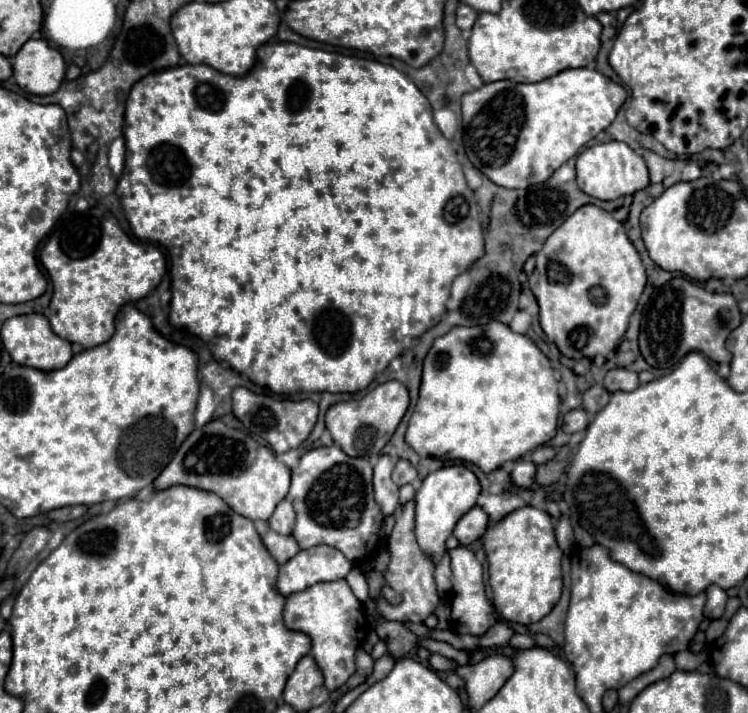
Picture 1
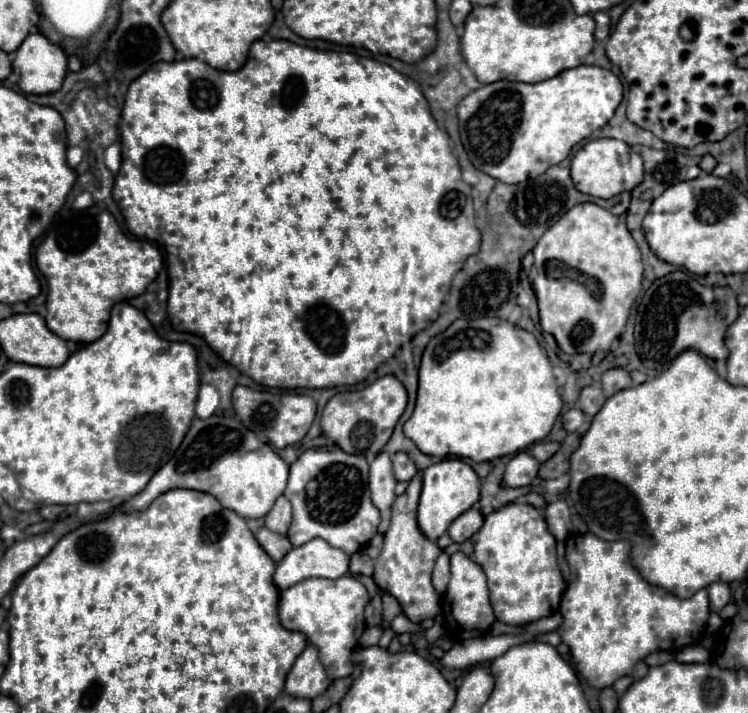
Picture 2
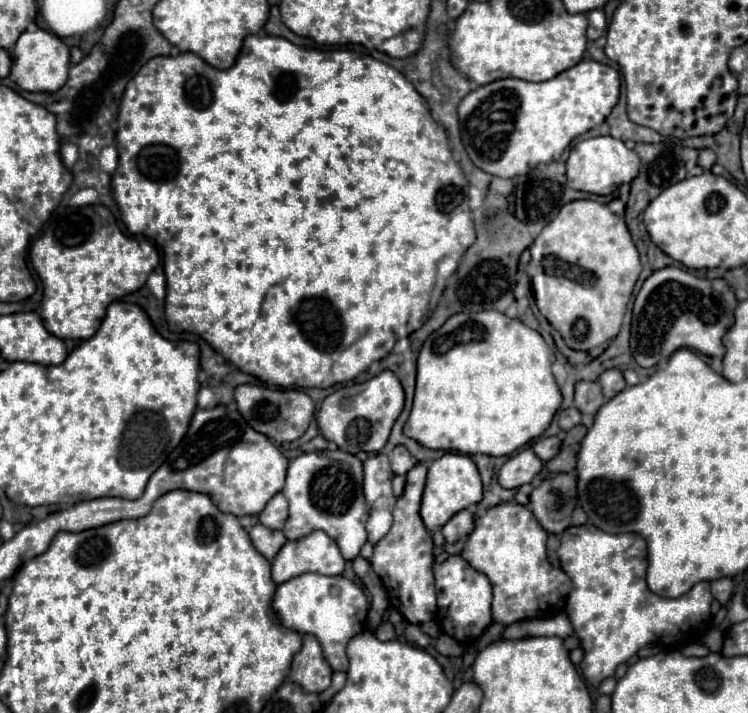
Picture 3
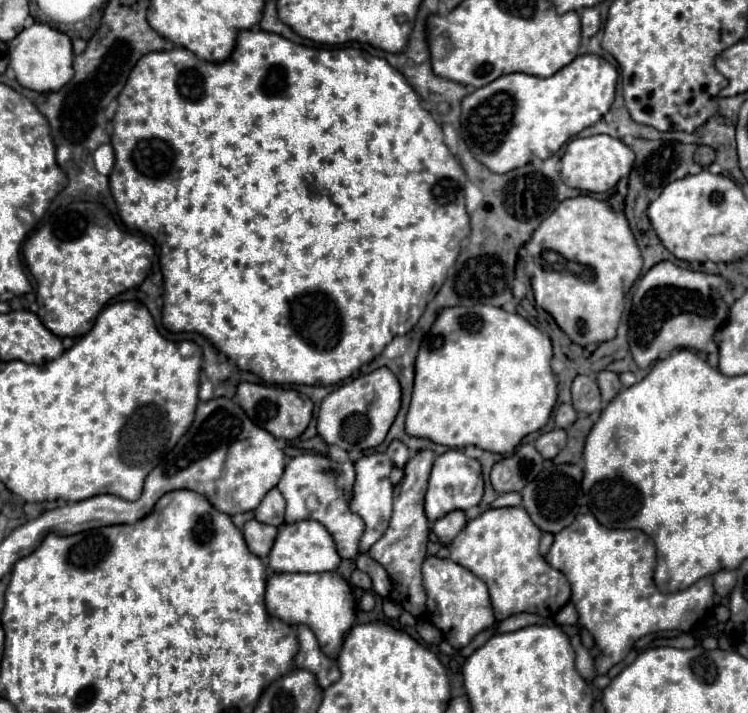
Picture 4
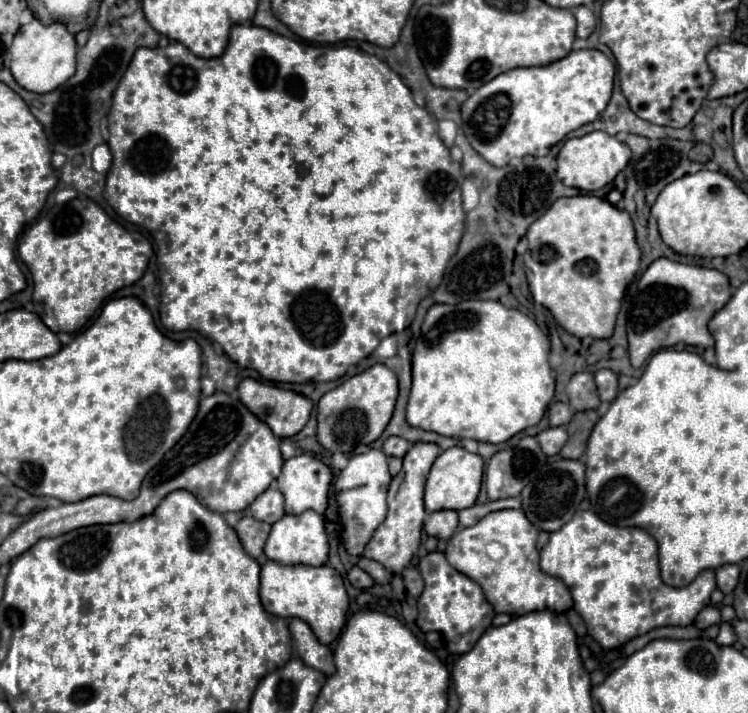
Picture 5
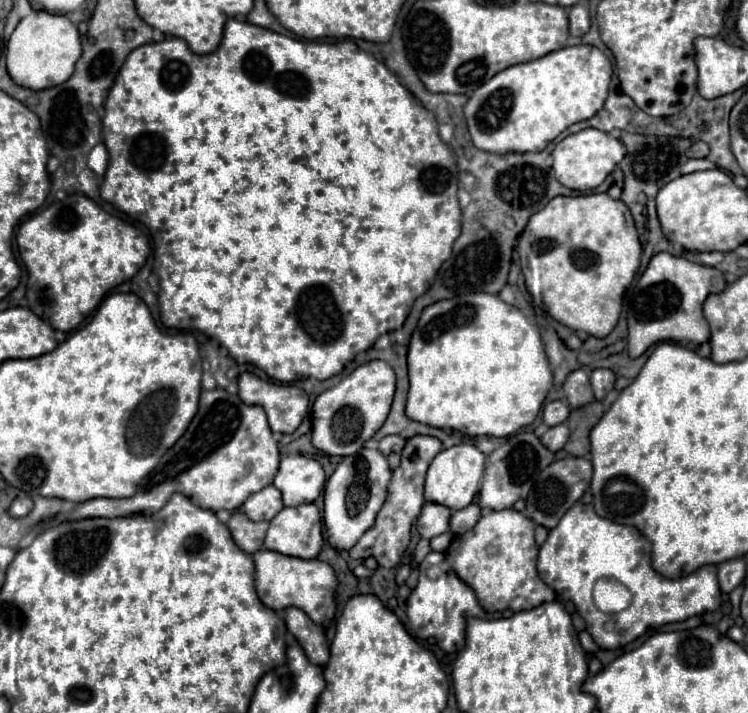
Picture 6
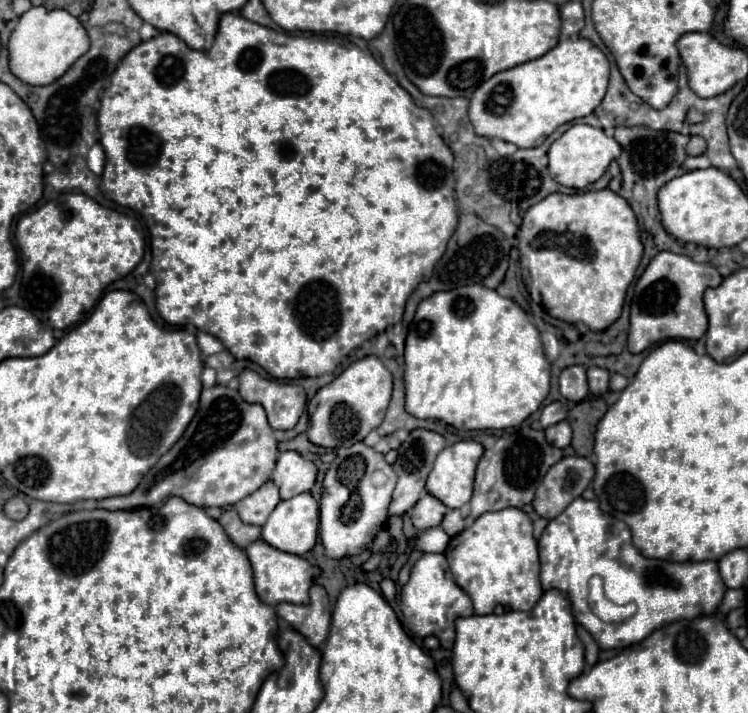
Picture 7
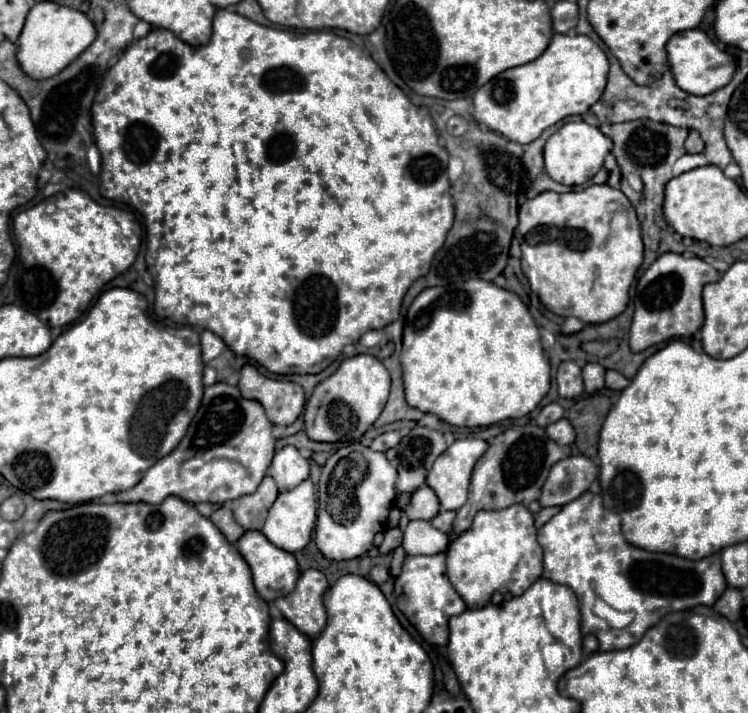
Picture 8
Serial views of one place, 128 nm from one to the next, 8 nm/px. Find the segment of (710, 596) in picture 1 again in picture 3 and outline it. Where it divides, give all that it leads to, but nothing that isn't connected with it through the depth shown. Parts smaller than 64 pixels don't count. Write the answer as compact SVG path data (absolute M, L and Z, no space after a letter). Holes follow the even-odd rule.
M720 578L712 582L712 596L720 604L726 604L732 598L732 580L730 578Z

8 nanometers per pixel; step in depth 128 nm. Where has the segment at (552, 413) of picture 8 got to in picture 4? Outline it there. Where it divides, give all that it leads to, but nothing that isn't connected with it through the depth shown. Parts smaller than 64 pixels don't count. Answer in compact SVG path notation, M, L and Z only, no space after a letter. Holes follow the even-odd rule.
M562 404L558 410L556 410L556 428L570 428L574 422L576 422L578 414L576 410L572 408L572 404Z

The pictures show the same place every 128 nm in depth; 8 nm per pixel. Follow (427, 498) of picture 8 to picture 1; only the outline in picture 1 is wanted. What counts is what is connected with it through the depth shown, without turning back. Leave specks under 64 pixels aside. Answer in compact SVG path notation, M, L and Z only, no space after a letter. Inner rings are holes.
M474 506L470 512L466 512L466 514L460 518L460 522L458 522L456 528L454 528L454 536L460 540L460 544L468 546L468 544L472 544L474 540L482 538L482 534L486 532L488 524L490 524L488 514L486 514L480 506Z

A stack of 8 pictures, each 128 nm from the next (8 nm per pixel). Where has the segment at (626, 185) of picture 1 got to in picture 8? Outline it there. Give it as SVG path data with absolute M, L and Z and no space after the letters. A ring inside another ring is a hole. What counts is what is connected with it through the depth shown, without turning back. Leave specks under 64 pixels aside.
M568 122L558 132L554 132L544 146L546 172L552 176L552 180L566 186L586 184L602 168L604 158L610 154L612 146L612 140L604 136L596 126L590 126L586 122Z

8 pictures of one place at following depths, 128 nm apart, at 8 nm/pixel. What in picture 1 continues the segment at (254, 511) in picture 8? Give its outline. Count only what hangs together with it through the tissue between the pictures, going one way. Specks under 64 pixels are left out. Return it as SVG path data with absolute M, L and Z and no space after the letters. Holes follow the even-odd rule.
M282 500L268 522L270 522L270 528L274 532L290 534L294 530L294 524L296 524L296 512L292 508L292 502L290 500Z

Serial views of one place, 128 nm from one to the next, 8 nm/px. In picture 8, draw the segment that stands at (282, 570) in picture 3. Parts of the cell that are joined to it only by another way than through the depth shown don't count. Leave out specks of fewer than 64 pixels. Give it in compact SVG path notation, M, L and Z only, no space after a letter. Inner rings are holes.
M304 480L300 486L296 486L294 490L282 492L278 494L276 502L272 504L266 524L262 528L262 534L278 548L286 550L286 552L298 552L302 550L310 538L312 538L312 530L316 524L316 510L318 510L318 498L316 498L316 490L312 486L310 480Z

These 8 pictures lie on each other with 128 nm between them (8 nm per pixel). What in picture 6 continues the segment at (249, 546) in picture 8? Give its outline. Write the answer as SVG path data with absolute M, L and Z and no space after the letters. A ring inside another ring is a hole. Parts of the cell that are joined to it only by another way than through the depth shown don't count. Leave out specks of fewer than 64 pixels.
M272 550L254 554L256 564L256 592L260 600L272 610L286 610L290 606L304 610L318 626L328 628L336 614L336 588L338 580L330 564L320 560L302 560L284 556Z

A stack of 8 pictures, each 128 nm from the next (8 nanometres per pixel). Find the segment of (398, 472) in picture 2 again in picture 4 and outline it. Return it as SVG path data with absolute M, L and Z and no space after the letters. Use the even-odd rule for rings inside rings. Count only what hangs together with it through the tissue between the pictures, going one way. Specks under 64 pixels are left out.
M394 440L394 442L388 446L386 454L390 456L390 460L392 460L392 464L394 464L396 468L404 468L406 462L410 460L410 450L408 450L400 440Z

